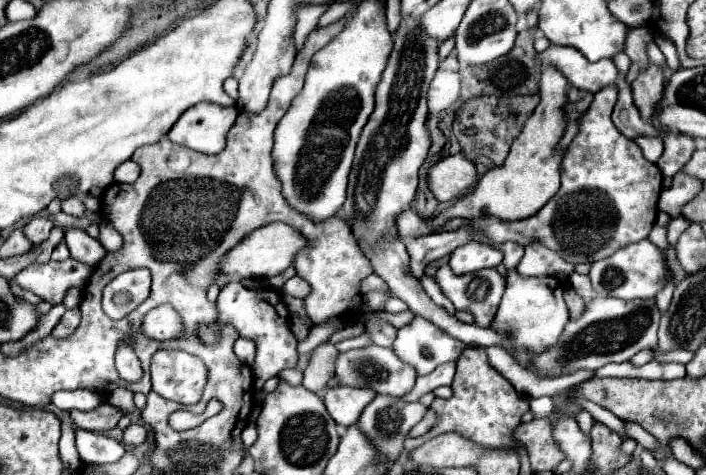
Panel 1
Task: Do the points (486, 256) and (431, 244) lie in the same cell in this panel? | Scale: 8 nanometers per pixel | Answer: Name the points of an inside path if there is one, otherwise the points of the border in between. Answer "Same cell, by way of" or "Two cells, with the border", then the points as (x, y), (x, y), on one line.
Two cells, with the border (450, 256), (458, 247), (461, 247), (462, 245), (465, 245), (466, 243), (469, 243), (472, 240)

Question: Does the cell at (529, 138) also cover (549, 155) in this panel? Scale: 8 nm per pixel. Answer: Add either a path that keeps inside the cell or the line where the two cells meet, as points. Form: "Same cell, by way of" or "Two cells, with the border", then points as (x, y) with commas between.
Same cell, by way of (538, 144)

